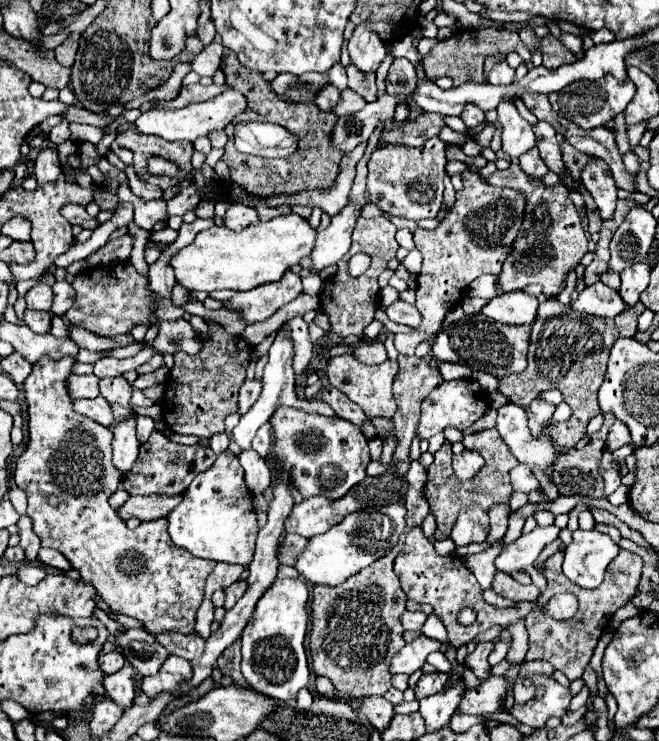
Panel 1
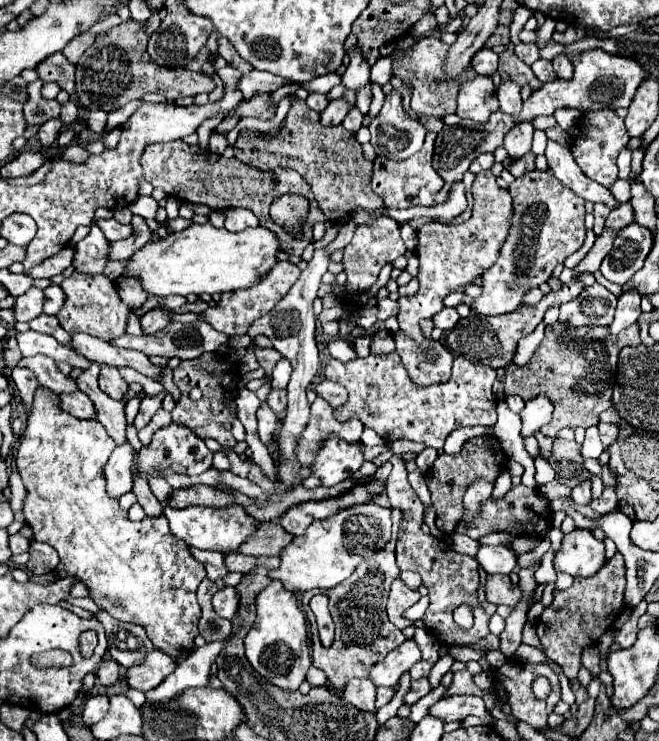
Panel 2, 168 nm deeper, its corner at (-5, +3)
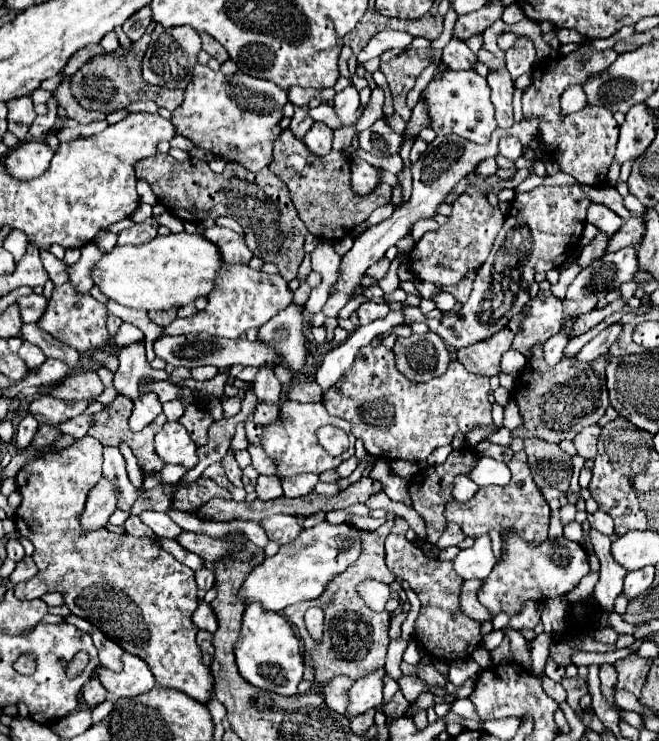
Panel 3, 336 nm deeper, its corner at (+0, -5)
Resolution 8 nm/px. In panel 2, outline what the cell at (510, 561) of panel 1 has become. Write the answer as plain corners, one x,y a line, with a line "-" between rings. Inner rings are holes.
489,545
489,547
479,547
477,553
479,565
489,573
513,573
517,567
517,553
509,545

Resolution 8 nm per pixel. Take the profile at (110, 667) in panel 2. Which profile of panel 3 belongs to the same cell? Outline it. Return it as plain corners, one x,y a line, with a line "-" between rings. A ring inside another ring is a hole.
92,677
86,685
84,685
84,691
82,691
82,699
84,703
92,709
96,705
100,705
102,701
106,701
108,697
108,691
102,687
102,683
98,681
98,677

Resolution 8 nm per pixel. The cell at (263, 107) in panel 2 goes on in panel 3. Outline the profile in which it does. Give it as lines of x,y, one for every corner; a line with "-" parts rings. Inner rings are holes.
196,65
192,81
188,83
184,91
182,105
172,113
170,121
176,129
176,135
182,135
190,139
196,147
202,147
206,151
212,151
216,157
222,157
226,161
234,161
244,165
250,171
260,171
270,165
272,161
272,145
282,133
280,119
284,117
282,109
288,103
288,91
280,89
272,81
250,77
242,71
236,71
234,75
226,77
222,71
212,71
208,65

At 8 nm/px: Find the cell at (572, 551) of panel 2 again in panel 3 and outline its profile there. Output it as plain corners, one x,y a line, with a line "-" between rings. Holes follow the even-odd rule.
506,531
502,535
502,555
492,573
482,581
482,587
478,589
478,601
490,611
492,619
500,611
506,615
516,615
524,609
528,599
544,603
546,599
570,593
580,579
588,575
588,571
588,553
580,543
558,537
554,541
544,541
542,545
530,545
516,533

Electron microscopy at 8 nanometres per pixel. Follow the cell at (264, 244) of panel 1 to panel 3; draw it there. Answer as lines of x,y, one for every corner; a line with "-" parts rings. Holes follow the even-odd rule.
170,233
166,237
156,235
144,245
116,245
94,265
92,281
100,293
124,307
166,311
174,305
194,303
200,295
208,295
220,265
222,257
218,247
200,233

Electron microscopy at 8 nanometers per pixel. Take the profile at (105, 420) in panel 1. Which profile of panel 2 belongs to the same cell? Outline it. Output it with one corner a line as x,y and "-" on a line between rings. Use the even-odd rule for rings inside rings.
75,391
71,395
59,395
59,399
61,399
61,407
77,419
91,419
97,415
93,401
83,391

